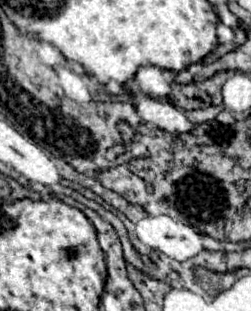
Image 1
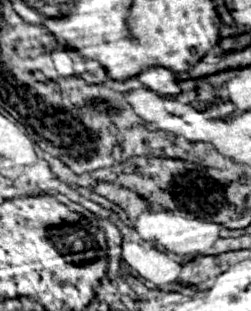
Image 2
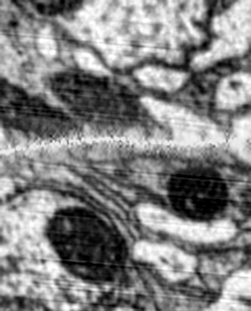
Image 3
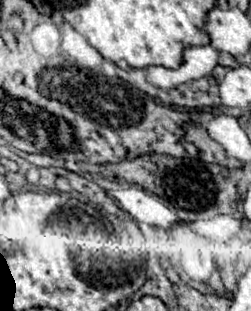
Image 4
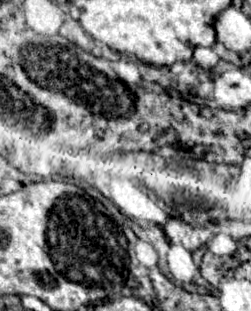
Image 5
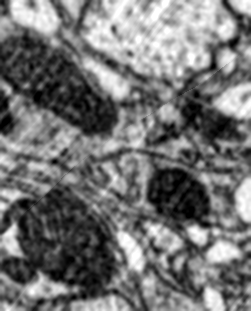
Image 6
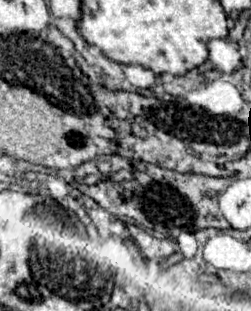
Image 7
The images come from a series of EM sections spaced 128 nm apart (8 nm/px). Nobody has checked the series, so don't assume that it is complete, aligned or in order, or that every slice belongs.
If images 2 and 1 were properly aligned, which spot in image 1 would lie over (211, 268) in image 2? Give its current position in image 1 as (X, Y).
(210, 275)

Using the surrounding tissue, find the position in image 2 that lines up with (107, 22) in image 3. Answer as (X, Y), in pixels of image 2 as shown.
(116, 24)

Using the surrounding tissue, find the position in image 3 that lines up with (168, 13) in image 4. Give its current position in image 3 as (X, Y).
(174, 13)

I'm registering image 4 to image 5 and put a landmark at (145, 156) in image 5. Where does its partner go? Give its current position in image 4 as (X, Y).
(155, 154)

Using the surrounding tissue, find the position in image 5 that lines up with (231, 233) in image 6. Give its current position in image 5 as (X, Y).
(248, 225)

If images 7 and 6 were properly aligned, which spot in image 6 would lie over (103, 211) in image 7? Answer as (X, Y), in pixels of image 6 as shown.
(118, 203)

